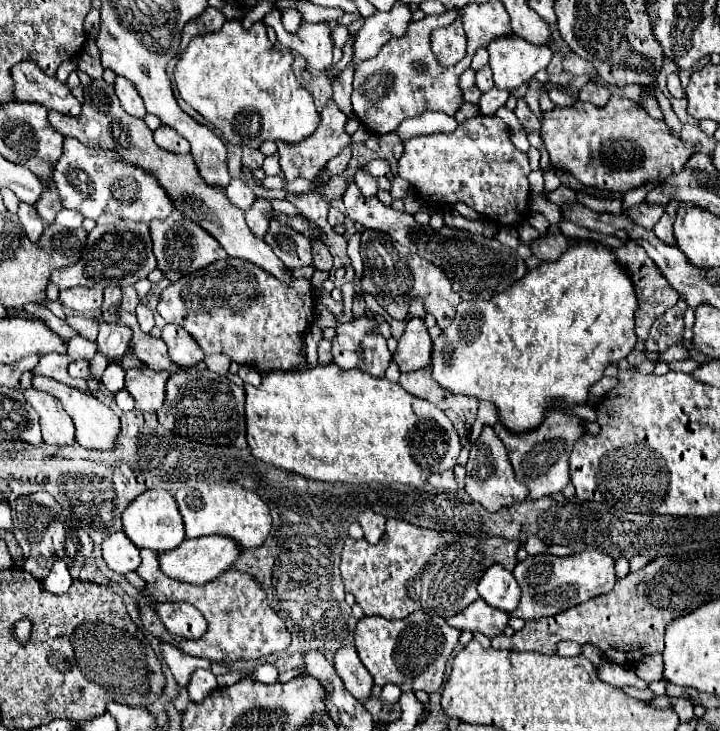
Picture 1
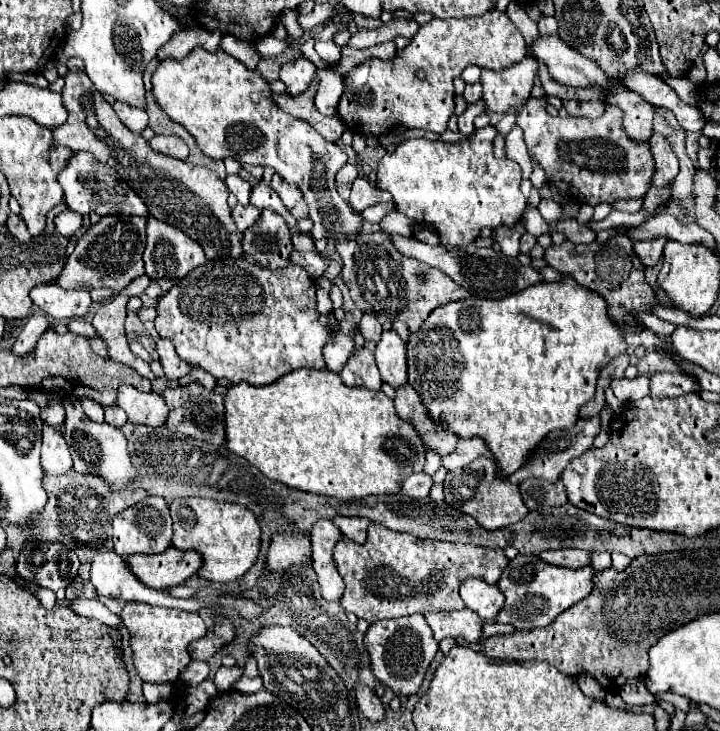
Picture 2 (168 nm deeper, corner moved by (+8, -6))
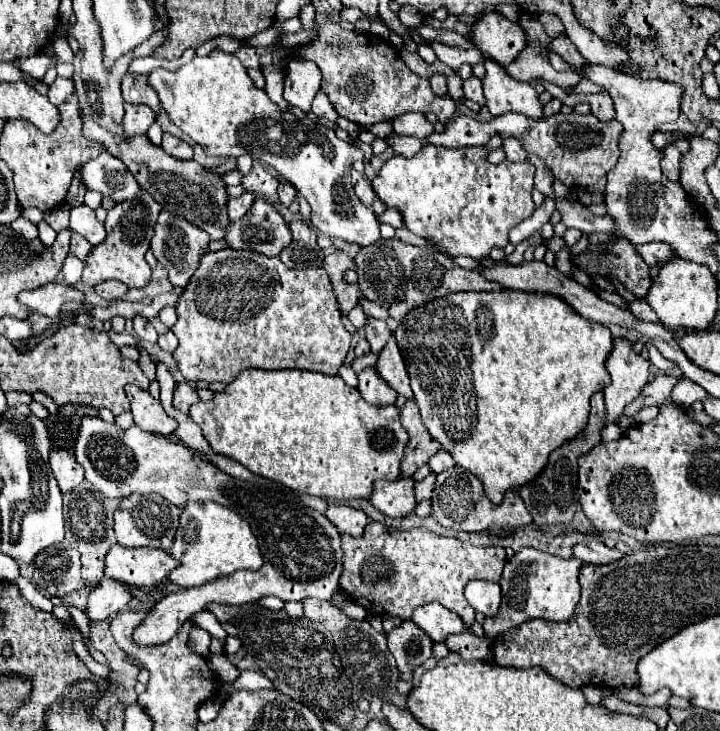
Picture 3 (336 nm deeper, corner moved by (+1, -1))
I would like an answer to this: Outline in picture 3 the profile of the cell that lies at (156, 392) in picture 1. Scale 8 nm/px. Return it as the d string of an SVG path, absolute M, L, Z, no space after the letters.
M134 384L126 386L126 396L132 404L134 422L142 430L154 432L154 434L160 434L160 436L168 436L168 434L176 432L178 422L164 412L160 400L152 398L146 390L138 390L138 386L134 386Z

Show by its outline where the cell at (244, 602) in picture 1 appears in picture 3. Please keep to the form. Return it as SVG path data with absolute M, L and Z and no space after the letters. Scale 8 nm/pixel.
M194 626L194 628L190 630L188 646L190 646L192 652L196 652L196 654L200 654L200 656L206 658L206 656L208 656L208 646L210 646L210 634L208 634L204 628Z

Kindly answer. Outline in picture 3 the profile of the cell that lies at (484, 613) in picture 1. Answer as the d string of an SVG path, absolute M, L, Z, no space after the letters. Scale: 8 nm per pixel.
M422 604L414 610L410 620L420 626L432 642L444 642L450 634L466 632L464 622L442 604Z

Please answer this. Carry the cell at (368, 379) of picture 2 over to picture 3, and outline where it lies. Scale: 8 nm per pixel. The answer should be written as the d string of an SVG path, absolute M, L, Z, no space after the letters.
M366 368L364 372L360 372L358 380L362 398L366 398L366 402L370 402L372 406L390 406L396 402L398 394L394 394L394 390L390 390L390 386L386 386L386 382L382 382L378 374L374 374L374 368Z

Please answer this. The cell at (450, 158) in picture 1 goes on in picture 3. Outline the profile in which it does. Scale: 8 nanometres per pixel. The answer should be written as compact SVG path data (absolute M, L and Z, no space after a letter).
M424 144L414 158L392 156L372 180L372 188L386 206L400 210L410 232L430 240L438 252L482 260L494 246L504 248L510 228L536 210L532 202L534 166L530 162L494 166L486 162L486 154L484 146L442 150Z

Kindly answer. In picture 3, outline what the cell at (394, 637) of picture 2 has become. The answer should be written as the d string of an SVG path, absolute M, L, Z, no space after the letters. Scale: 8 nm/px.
M404 620L402 626L388 632L388 650L396 658L398 670L406 674L414 672L432 656L432 642L414 626L414 622Z

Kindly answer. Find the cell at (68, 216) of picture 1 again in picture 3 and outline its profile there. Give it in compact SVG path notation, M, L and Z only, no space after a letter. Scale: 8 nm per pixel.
M86 204L76 206L70 210L70 228L82 234L92 246L98 246L106 240L106 228L102 222L96 220L96 214Z

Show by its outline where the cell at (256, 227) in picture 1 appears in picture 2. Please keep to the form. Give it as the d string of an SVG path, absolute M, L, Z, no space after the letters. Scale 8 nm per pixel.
M235 205L233 215L235 215L235 225L243 233L245 229L249 229L251 225L255 225L261 219L261 209L257 209L253 205Z

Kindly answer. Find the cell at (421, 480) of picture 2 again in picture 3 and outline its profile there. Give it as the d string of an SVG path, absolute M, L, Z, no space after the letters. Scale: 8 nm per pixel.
M398 478L394 482L376 480L372 494L366 498L376 510L390 518L402 518L416 508L414 500L414 480Z

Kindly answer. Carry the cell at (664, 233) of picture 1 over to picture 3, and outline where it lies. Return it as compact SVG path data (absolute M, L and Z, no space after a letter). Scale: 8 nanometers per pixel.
M650 242L650 244L642 244L642 248L638 248L640 256L644 258L644 262L648 266L662 266L666 262L670 262L674 258L670 246L666 246L664 242Z

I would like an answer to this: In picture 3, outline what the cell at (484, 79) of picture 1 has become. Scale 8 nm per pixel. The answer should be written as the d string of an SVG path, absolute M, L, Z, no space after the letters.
M470 76L468 80L464 80L464 96L478 102L480 106L484 106L484 94L482 94L482 82L476 76Z

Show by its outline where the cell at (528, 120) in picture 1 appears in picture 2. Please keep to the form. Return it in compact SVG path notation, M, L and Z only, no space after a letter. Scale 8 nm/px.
M517 125L505 137L505 151L507 151L509 159L513 159L513 161L517 161L521 165L523 179L529 179L529 175L531 175L531 159L529 159L529 153L527 153L527 145L523 141L523 131Z

